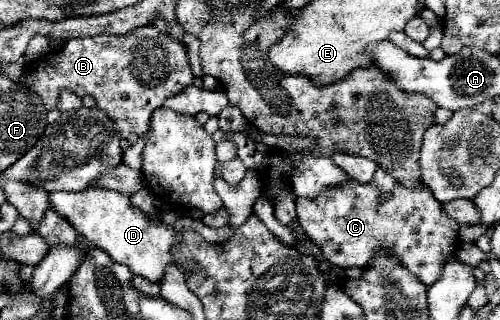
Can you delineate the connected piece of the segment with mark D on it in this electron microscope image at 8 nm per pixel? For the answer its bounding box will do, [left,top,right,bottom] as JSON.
[48,186,178,282]

